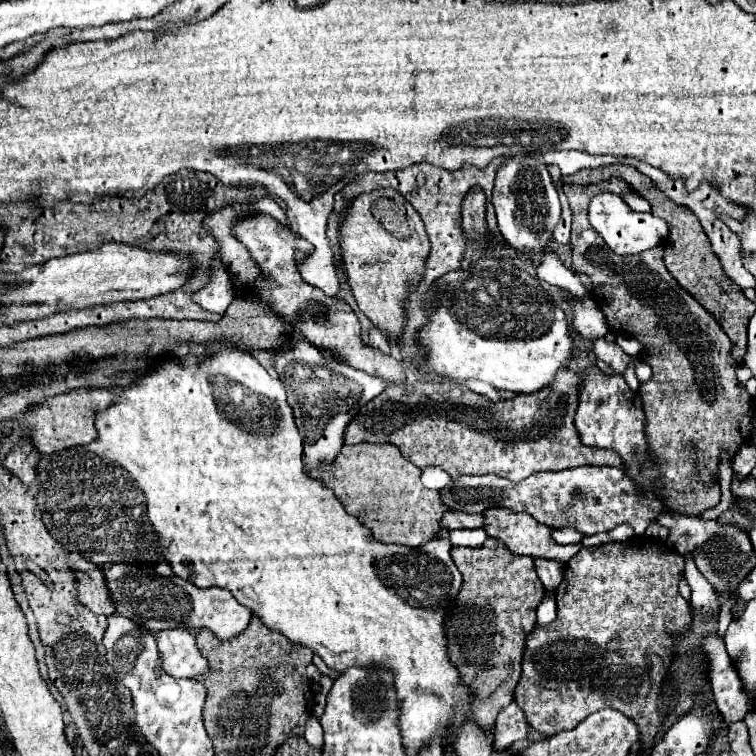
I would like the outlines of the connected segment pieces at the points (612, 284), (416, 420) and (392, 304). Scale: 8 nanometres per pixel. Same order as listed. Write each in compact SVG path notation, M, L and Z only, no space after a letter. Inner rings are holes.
M608 179L604 183L592 185L564 185L564 193L570 201L570 209L574 213L572 221L572 269L576 273L584 273L592 281L592 299L600 305L606 315L606 323L612 331L626 333L642 343L640 359L652 367L652 377L648 383L640 385L640 397L646 413L646 435L650 443L650 451L656 459L656 467L660 471L660 481L656 481L656 495L664 499L664 505L678 513L700 515L710 507L720 503L720 487L718 487L718 455L728 451L736 455L736 451L752 437L752 415L754 415L754 399L746 393L744 385L736 379L736 361L730 355L730 339L718 325L718 321L690 295L686 293L676 279L668 273L662 261L662 247L638 253L638 255L616 255L602 241L596 229L588 223L588 203L598 191L614 191L618 195L630 191L628 183L622 179ZM696 459L704 465L696 469Z
M564 367L564 371L560 371L560 375L556 375L556 379L552 383L548 383L548 387L542 387L540 391L534 391L532 395L514 395L512 399L504 399L504 401L490 401L484 395L478 395L474 391L470 391L466 385L462 383L416 383L416 385L388 385L378 397L374 397L372 401L368 401L366 405L360 407L360 411L356 413L356 417L348 423L346 433L344 433L344 445L356 445L356 443L392 443L400 449L400 453L416 463L416 467L424 469L428 465L436 465L442 467L444 471L448 471L448 475L452 479L458 479L462 475L488 475L494 473L498 477L510 479L510 481L522 481L532 473L540 473L540 471L564 471L564 469L574 469L580 465L612 465L624 471L624 459L620 459L620 455L616 455L616 451L600 451L600 447L584 447L584 443L580 443L580 435L576 435L576 425L574 425L574 415L576 415L576 407L578 407L578 395L580 395L580 373Z
M374 189L346 205L340 219L342 269L346 271L360 311L386 335L398 339L406 317L402 303L408 287L416 287L424 275L430 241L416 209L394 189Z

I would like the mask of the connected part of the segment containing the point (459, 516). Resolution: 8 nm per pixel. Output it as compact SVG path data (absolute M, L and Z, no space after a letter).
M448 511L440 519L440 529L452 531L452 529L476 529L482 525L482 515L468 515L462 511Z

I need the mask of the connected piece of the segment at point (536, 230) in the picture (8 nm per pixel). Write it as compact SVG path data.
M528 155L508 157L496 171L492 205L496 209L502 237L518 253L540 253L548 249L548 243L552 241L552 229L560 219L560 201L546 163Z

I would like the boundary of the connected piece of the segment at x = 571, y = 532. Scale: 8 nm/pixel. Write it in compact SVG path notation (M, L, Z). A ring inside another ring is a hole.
M556 529L552 531L552 539L556 543L580 543L584 535L580 535L576 529Z

